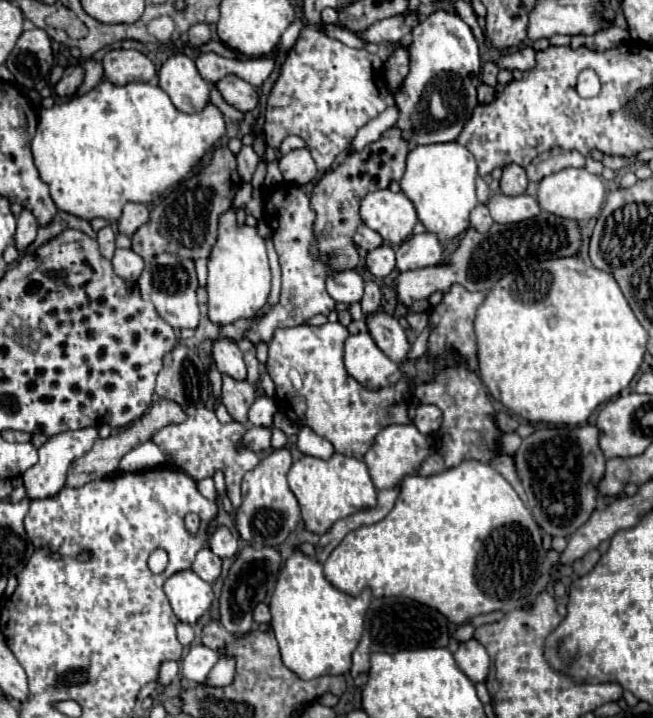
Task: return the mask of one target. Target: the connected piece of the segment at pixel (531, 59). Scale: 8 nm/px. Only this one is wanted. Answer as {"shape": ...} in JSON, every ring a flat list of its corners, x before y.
{"shape":[[525,47,521,51,515,51,515,53,509,53,509,55,503,55,499,61,499,67,501,69,519,69,519,71,527,71,531,67,535,67,535,49,533,47]]}

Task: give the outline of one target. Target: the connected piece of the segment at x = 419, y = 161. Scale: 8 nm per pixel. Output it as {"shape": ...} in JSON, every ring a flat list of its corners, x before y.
{"shape":[[453,141,453,143,437,143,437,145,417,145,407,155,407,167,405,167,405,173,403,173,403,179,399,181,399,185,401,185,401,191,415,205,417,217,423,223,423,227,429,233,437,235,439,241,451,241,469,229,469,213,473,207,479,205,479,201,475,197,475,177,477,177,475,157,463,145]]}

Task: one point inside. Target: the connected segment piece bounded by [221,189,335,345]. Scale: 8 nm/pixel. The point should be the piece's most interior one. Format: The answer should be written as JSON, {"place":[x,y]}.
{"place":[303,294]}

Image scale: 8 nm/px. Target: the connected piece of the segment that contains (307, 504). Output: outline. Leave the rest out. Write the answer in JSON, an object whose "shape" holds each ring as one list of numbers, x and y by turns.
{"shape":[[333,453,333,457,329,459,317,459,307,455,301,457,289,469,287,481,301,505,305,527,317,535,327,533,337,519,343,519,367,507,375,507,377,503,377,491,369,477,367,465,359,459,341,453]]}

